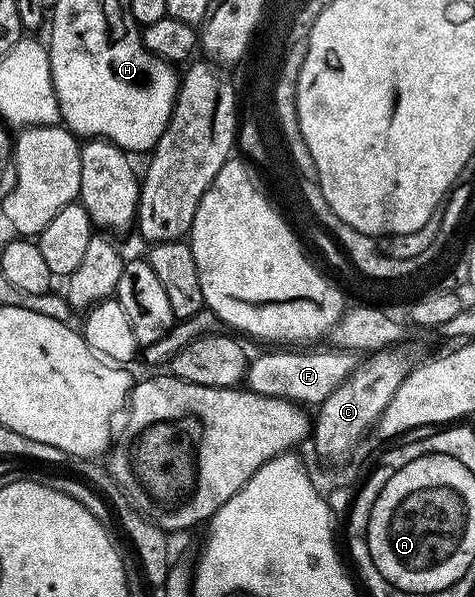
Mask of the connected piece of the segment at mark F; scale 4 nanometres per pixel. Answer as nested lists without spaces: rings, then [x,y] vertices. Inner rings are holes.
[[[266,349],[263,355],[249,360],[245,386],[264,397],[287,399],[299,405],[319,405],[337,386],[353,373],[356,359],[349,350],[329,349]]]

